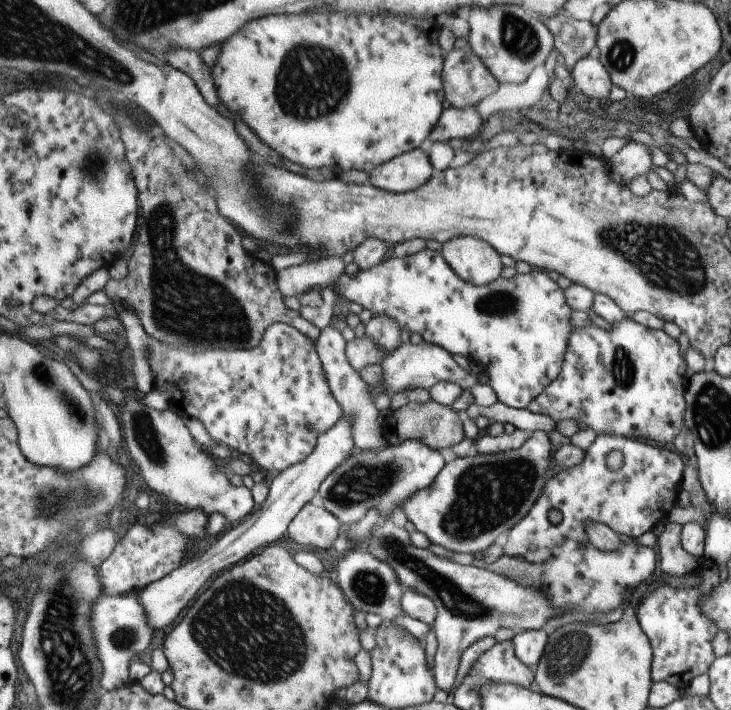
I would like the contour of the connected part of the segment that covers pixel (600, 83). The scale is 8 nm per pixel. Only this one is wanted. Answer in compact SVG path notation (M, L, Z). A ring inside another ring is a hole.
M585 56L578 60L571 70L576 90L584 93L591 99L608 100L612 81L600 59Z

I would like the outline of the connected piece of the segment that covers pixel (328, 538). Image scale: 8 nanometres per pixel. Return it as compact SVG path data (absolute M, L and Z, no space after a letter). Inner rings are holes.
M306 504L290 522L288 536L302 546L332 548L340 534L341 524L323 506Z

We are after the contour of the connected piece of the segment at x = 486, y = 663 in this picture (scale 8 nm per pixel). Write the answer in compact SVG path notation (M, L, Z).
M506 640L496 642L480 656L480 688L486 682L533 688L535 673L533 668L518 660L512 640Z

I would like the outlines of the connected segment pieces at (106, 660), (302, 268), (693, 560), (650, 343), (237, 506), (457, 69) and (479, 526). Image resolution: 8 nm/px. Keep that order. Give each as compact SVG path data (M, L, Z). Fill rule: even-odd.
M137 593L123 594L122 596L98 596L98 600L92 606L92 628L96 638L96 650L104 666L104 678L102 686L104 690L111 691L129 681L129 668L132 658L142 654L152 642L154 630L148 624L146 610L138 602Z
M321 256L313 262L286 267L276 271L276 282L283 297L298 298L312 288L336 288L336 280L344 274L341 256Z
M671 522L657 538L656 547L659 557L658 571L684 578L701 566L700 557L692 556L684 550L681 538L682 524Z
M628 315L624 320L620 320L618 324L610 324L611 329L606 330L599 328L594 324L589 326L580 326L572 330L572 334L568 336L568 348L566 354L564 354L564 362L562 362L562 368L560 368L560 374L556 376L550 384L544 390L536 396L530 404L528 404L528 410L536 413L537 415L549 416L556 424L560 420L575 420L584 424L588 428L592 428L597 433L605 434L618 434L618 436L630 437L630 438L644 438L644 440L652 440L652 442L658 442L658 444L670 444L674 442L674 439L684 428L684 413L685 413L685 388L687 386L687 380L689 375L689 369L687 362L681 356L680 344L678 340L674 340L672 336L668 336L664 329L656 330L646 328L642 324L638 324L634 319Z
M127 390L124 405L112 403L112 407L119 414L127 449L138 464L145 484L154 493L168 496L186 510L202 510L208 516L220 512L228 522L240 522L252 513L254 500L250 490L244 485L234 486L230 477L218 470L219 462L192 437L178 410L173 407L165 411L154 410L138 395L138 392Z
M469 48L452 49L444 57L442 90L452 108L472 108L498 90L498 80Z
M536 430L520 448L502 454L471 453L467 457L457 457L444 465L428 488L422 488L414 496L410 496L400 508L416 530L426 534L432 544L440 544L452 552L482 552L492 546L498 536L514 528L530 512L544 490L553 450L554 446L546 432Z

